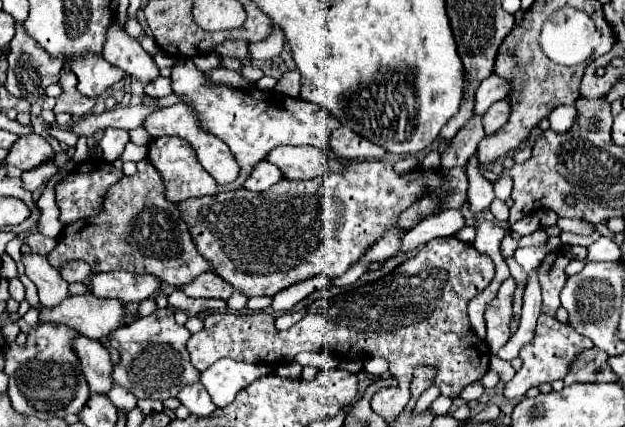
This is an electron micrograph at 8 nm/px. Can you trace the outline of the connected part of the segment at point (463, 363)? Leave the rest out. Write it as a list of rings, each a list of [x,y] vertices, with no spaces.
[[[455,236],[435,238],[427,242],[415,256],[399,264],[387,276],[369,282],[365,286],[353,288],[349,292],[341,292],[333,298],[319,298],[307,306],[307,314],[293,324],[287,332],[275,330],[273,316],[265,312],[249,312],[249,314],[229,314],[229,312],[213,312],[205,318],[205,328],[191,336],[187,342],[187,350],[191,354],[191,362],[197,370],[207,370],[207,366],[215,364],[221,358],[243,360],[251,364],[265,366],[281,366],[293,362],[299,352],[325,352],[335,356],[337,360],[363,360],[369,356],[381,356],[389,362],[389,374],[401,384],[409,386],[413,378],[413,370],[417,366],[435,366],[435,382],[443,396],[457,398],[463,388],[489,370],[489,346],[481,342],[471,330],[467,318],[467,302],[479,294],[493,278],[495,266],[489,256],[481,254],[469,242],[461,242]]]

